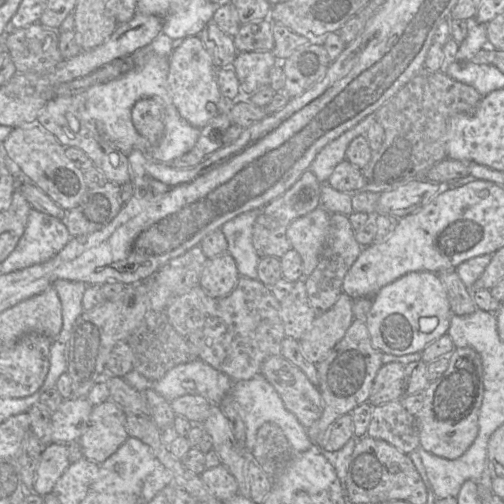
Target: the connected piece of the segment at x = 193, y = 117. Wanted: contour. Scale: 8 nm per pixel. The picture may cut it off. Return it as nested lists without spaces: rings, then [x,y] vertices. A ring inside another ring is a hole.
[[[190,36],[176,41],[169,56],[168,86],[172,100],[179,114],[192,126],[201,129],[218,115],[218,103],[222,97],[216,80],[217,68],[214,66],[212,57],[205,49],[202,40],[198,36]]]

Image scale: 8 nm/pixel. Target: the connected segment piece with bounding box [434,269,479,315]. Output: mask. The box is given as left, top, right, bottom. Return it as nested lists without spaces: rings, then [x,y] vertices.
[[[455,269],[434,273],[438,274],[446,289],[452,314],[468,315],[479,309],[472,290],[464,284]]]

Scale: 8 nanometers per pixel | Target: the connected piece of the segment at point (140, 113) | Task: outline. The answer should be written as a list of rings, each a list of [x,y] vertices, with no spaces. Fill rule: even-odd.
[[[157,97],[143,98],[132,108],[132,122],[138,133],[145,137],[151,146],[160,143],[164,134],[165,110]]]

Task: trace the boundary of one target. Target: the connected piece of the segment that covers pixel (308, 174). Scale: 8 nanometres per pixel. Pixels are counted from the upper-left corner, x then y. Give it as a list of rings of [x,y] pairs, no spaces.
[[[307,170],[284,194],[264,206],[253,228],[253,245],[260,257],[281,258],[292,249],[286,233],[287,228],[295,219],[321,206],[321,187],[322,183],[316,175],[311,170]]]

